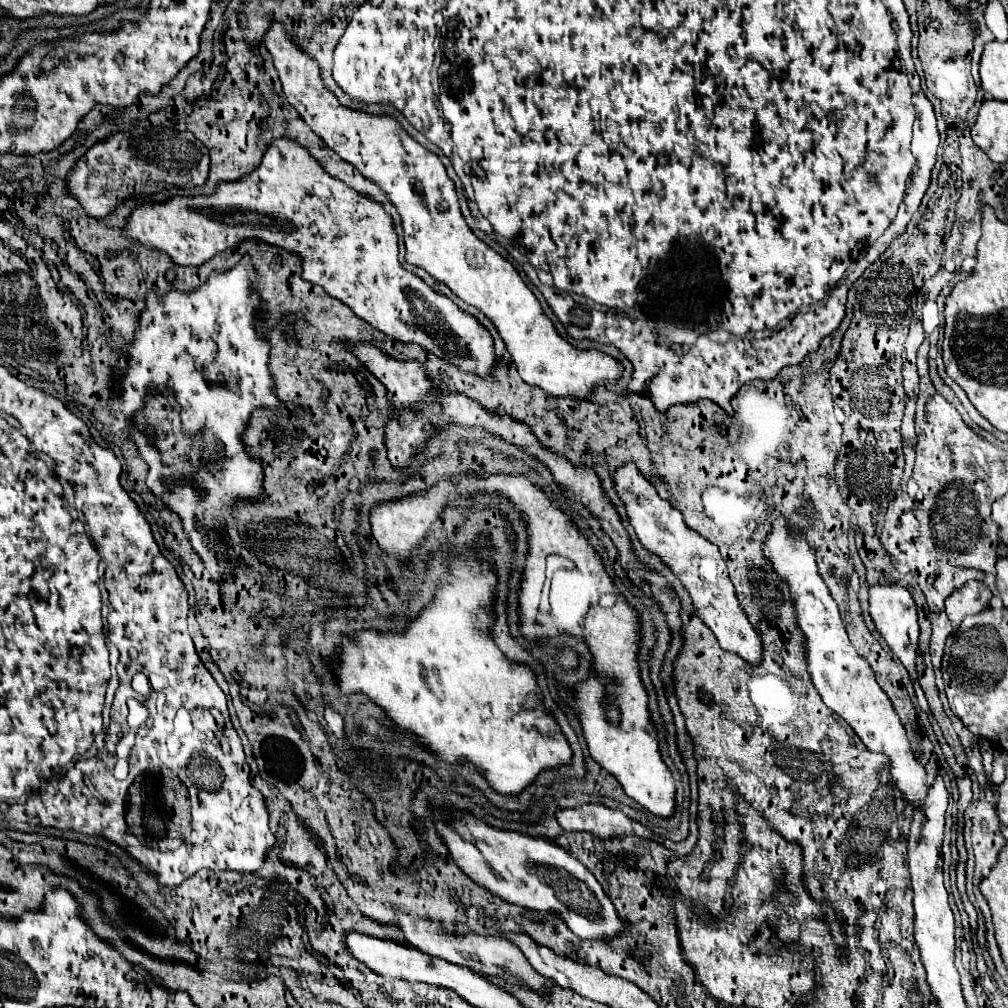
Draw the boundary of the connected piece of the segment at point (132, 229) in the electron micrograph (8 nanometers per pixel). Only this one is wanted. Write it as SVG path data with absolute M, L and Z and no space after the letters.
M274 140L254 172L238 184L222 184L212 196L178 196L164 204L142 204L132 212L124 234L168 252L178 266L202 266L214 254L248 238L284 248L300 256L306 282L322 286L380 332L430 348L464 372L494 370L494 346L478 320L400 266L398 238L384 208L358 196L342 180L326 176L294 140Z

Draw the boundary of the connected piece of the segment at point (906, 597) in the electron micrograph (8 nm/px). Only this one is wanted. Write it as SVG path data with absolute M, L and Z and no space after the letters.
M874 584L874 586L868 586L868 610L870 610L870 616L872 616L872 622L878 630L878 634L886 640L886 644L892 648L892 652L900 658L900 662L904 664L904 668L908 670L910 678L912 678L912 684L914 684L914 690L916 690L916 698L918 698L918 704L920 708L930 714L928 710L928 702L926 702L926 696L918 684L918 674L916 674L916 650L918 650L918 616L916 616L916 604L910 596L910 592L898 584Z

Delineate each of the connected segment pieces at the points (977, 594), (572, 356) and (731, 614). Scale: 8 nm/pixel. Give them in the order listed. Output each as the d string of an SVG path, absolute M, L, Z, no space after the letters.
M976 580L966 582L946 598L946 614L952 624L960 624L964 616L984 610L992 600L992 592Z
M272 22L264 44L274 58L284 96L302 120L342 160L352 164L366 180L376 182L396 206L404 230L406 262L424 268L460 300L476 306L490 318L526 384L538 386L552 396L584 398L600 382L612 382L622 374L618 360L598 350L578 350L570 346L556 332L552 320L544 316L540 302L514 266L474 236L460 212L454 182L448 178L436 154L412 140L394 118L364 114L342 106L322 84L318 62L298 50L280 22Z
M634 464L622 466L614 474L614 480L618 494L626 504L630 524L634 526L642 546L658 554L670 566L670 570L686 584L686 590L694 600L694 608L698 608L702 620L716 634L720 646L728 652L742 656L748 664L758 666L762 662L762 638L750 624L744 608L736 598L734 586L728 576L728 566L720 556L718 546L702 538L696 530L690 530L684 524L682 514L656 494L654 486L650 486L650 482L642 478Z

